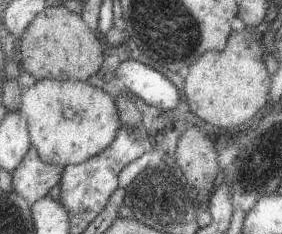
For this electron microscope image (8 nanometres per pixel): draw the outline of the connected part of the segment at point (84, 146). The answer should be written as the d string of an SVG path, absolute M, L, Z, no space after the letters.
M40 80L32 87L26 87L23 96L23 113L31 126L33 145L47 163L63 166L82 164L96 158L108 150L116 139L124 123L116 97L106 88L94 87L90 83L74 80Z

